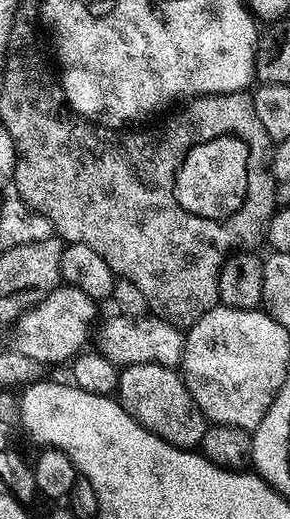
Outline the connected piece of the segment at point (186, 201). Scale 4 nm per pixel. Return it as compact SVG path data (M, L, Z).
M223 130L223 134L211 134L211 138L191 142L179 154L175 170L171 170L171 202L187 218L207 222L207 214L219 214L219 226L227 226L223 214L243 214L247 210L247 198L251 198L251 142L243 134Z

